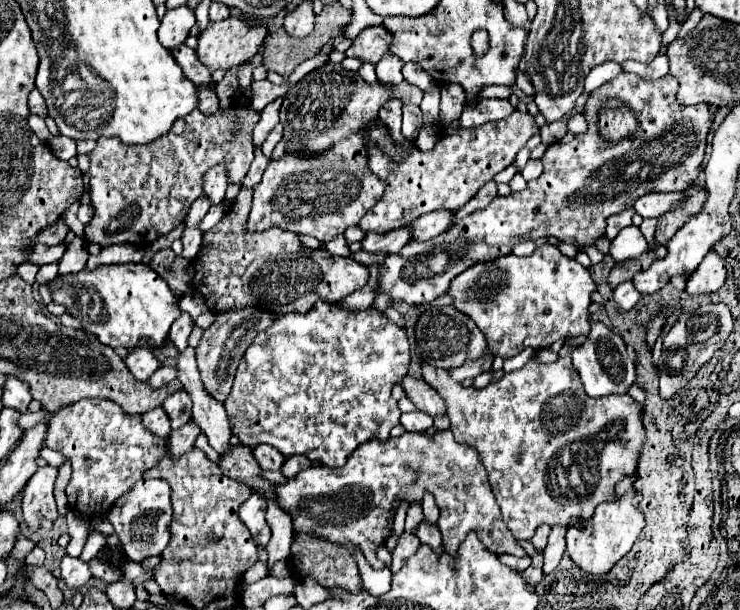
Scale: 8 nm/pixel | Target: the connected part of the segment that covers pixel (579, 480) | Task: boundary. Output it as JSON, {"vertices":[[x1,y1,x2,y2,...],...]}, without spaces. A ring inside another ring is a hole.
{"vertices":[[571,356,559,358,553,364,539,364,531,358,521,370,509,372,481,390,475,386,463,388,459,382,451,380,447,370,427,362,421,364,421,372,425,382,445,398,455,440,479,450,503,522,517,540,531,540,539,524,569,526,577,520,589,520,601,502,613,500,615,484,625,476,635,474,645,440,641,406,637,408,637,402,629,394,601,396,599,400,587,396,587,392,583,392,583,382,577,376,579,372,571,368]]}

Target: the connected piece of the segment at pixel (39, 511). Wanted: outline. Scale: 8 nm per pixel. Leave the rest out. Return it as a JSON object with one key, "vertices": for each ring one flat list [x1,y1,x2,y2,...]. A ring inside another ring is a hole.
{"vertices":[[43,466,37,468,37,472,29,478,25,492,23,492,23,518,27,526,35,532,39,528,41,518,55,520,57,508,55,508,55,478,57,478,57,468,55,466]]}

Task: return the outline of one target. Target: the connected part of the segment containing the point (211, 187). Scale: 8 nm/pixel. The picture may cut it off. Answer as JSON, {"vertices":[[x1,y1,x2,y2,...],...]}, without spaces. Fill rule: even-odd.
{"vertices":[[213,166,205,178,203,178,203,194,209,198,209,202,221,204,225,198,227,190,227,176,225,176,225,166]]}

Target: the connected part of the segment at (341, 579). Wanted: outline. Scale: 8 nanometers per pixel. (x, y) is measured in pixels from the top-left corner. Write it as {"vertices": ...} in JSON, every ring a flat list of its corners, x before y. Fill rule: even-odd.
{"vertices":[[295,532,293,536,293,544,291,544,291,566,297,566,301,562,301,578,305,576,313,576,321,586,343,586,351,592,359,590,359,570,357,564,353,560,353,556,349,554,347,548,339,548,339,544,333,544,327,538,317,538,311,534,303,534,303,532]]}

